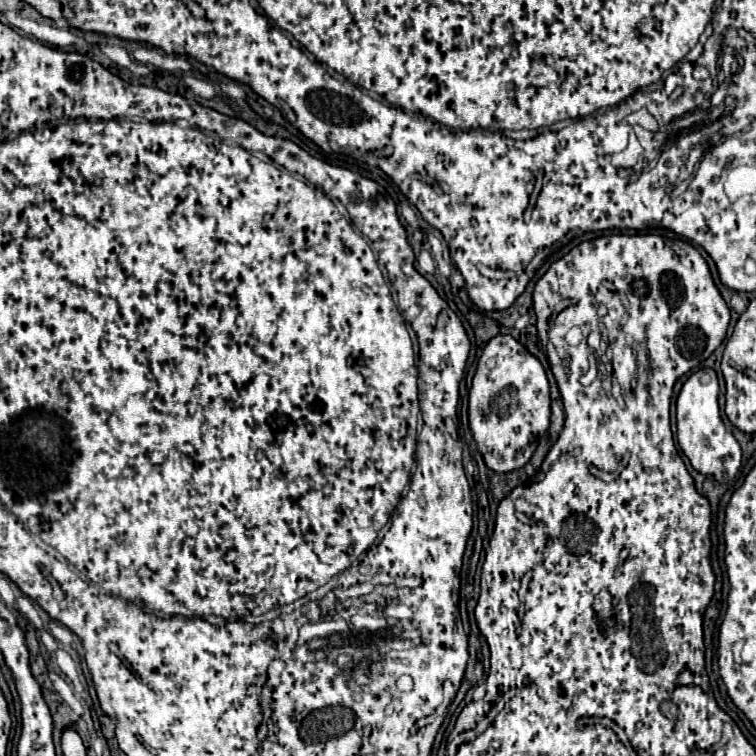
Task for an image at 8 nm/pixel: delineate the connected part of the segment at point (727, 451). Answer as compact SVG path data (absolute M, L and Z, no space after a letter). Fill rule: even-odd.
M711 368L699 370L689 376L677 398L677 438L683 454L689 458L691 466L697 472L711 476L717 482L729 482L735 478L741 466L741 448L735 436L725 428L721 420L717 396L719 382L717 374Z

